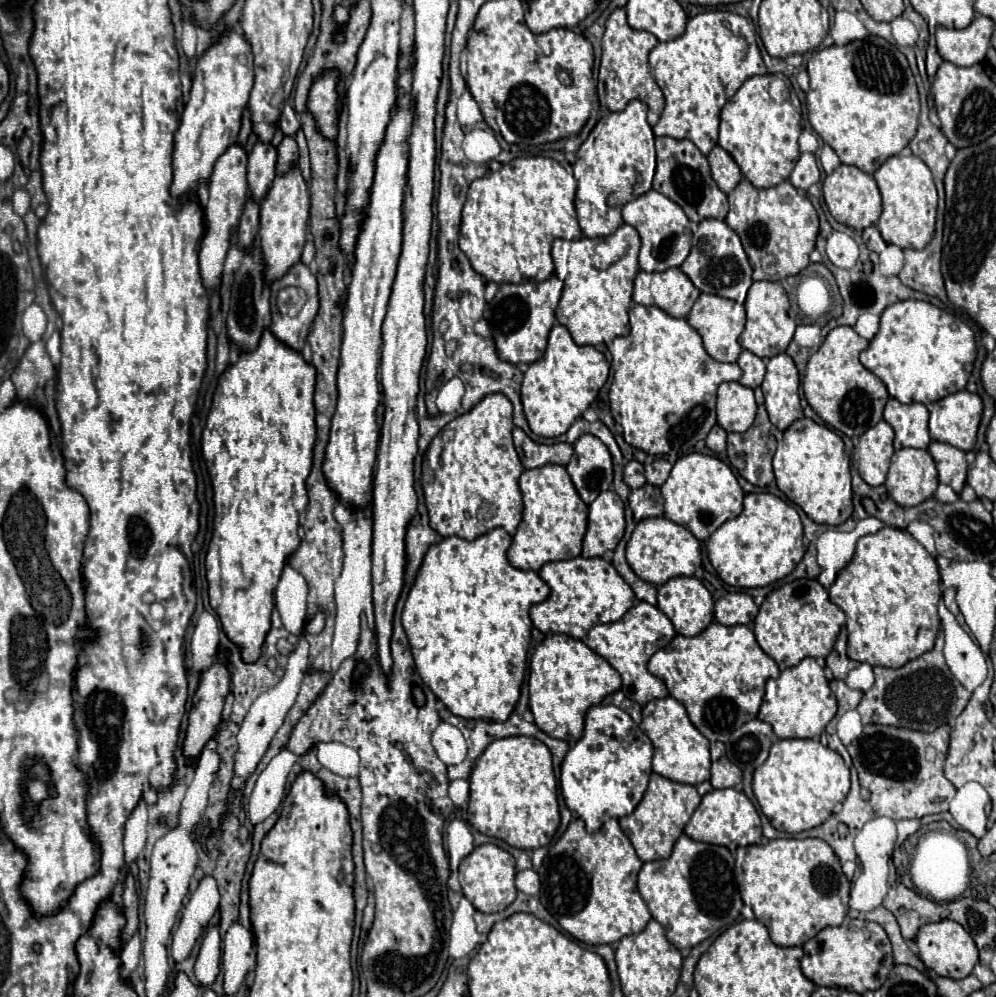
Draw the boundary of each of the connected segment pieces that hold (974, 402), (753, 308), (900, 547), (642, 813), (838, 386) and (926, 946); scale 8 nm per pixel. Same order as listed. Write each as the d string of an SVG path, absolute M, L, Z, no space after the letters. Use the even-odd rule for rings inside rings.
M960 390L930 404L930 436L968 452L974 448L980 416L980 396Z
M754 282L750 286L750 292L746 296L746 328L740 334L740 346L748 352L754 352L756 356L768 360L774 358L776 354L782 354L788 344L794 338L794 330L796 330L796 322L788 316L788 296L786 290L782 288L782 284L778 282Z
M892 526L862 536L852 562L830 588L830 600L846 614L850 660L888 668L900 668L934 646L940 632L940 598L936 560L906 530Z
M652 774L642 802L636 806L636 810L632 814L621 818L619 823L623 831L628 834L630 842L636 848L636 854L642 862L662 860L672 854L676 840L684 832L684 826L690 820L690 816L694 814L694 810L698 808L698 804L700 804L700 794L696 792L694 786L678 784L660 774Z
M836 326L828 332L824 344L806 364L802 390L812 410L834 430L848 438L864 434L868 428L882 420L882 410L888 402L888 390L884 382L866 370L858 356L868 348L868 340L858 336L850 326Z
M940 920L924 924L916 934L918 956L928 970L934 970L938 976L948 976L952 980L962 980L972 974L972 968L978 962L978 950L972 936L954 920Z

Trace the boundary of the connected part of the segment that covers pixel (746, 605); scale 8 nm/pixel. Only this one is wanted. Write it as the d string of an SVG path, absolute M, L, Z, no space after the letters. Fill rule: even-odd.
M732 592L722 596L714 606L714 618L716 622L724 626L736 626L746 624L750 626L758 614L758 606L754 604L752 596L744 592Z

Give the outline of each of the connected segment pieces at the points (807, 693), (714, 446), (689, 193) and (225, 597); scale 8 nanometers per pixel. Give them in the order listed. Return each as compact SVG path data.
M814 658L782 670L776 680L766 682L766 696L758 718L774 728L778 738L820 738L826 724L836 716L836 696L832 694L822 666Z
M716 424L706 438L706 446L710 450L714 450L716 454L724 454L726 452L726 430Z
M668 136L656 138L656 176L654 176L654 190L662 192L664 196L670 196L684 212L690 216L692 222L702 222L706 218L718 218L724 220L728 214L728 200L726 194L716 186L712 180L708 160L706 156L690 144L690 140L674 140Z
M268 328L262 332L262 340L252 352L242 352L236 364L230 364L222 376L218 378L218 386L214 392L212 408L206 420L206 428L202 432L202 456L206 460L212 488L214 488L214 506L216 506L216 516L214 516L214 536L208 546L206 554L206 580L208 580L208 596L210 596L210 606L214 612L220 616L222 628L228 634L232 642L236 642L242 648L242 658L246 662L254 662L260 656L260 646L264 642L266 632L270 630L270 612L274 608L272 598L274 598L274 588L276 582L284 570L284 560L298 548L300 538L298 538L298 520L300 512L308 504L306 496L306 478L312 468L312 450L314 450L314 440L316 440L316 410L314 410L314 384L316 384L316 368L302 358L302 354L284 342L280 342Z

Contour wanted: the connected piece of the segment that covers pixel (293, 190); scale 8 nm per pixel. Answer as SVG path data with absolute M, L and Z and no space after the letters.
M292 164L292 168L286 174L278 174L274 178L266 198L260 204L260 240L262 240L262 252L266 252L266 280L270 282L276 280L278 276L286 274L290 266L300 262L302 248L306 242L308 216L310 216L310 192L298 164Z

